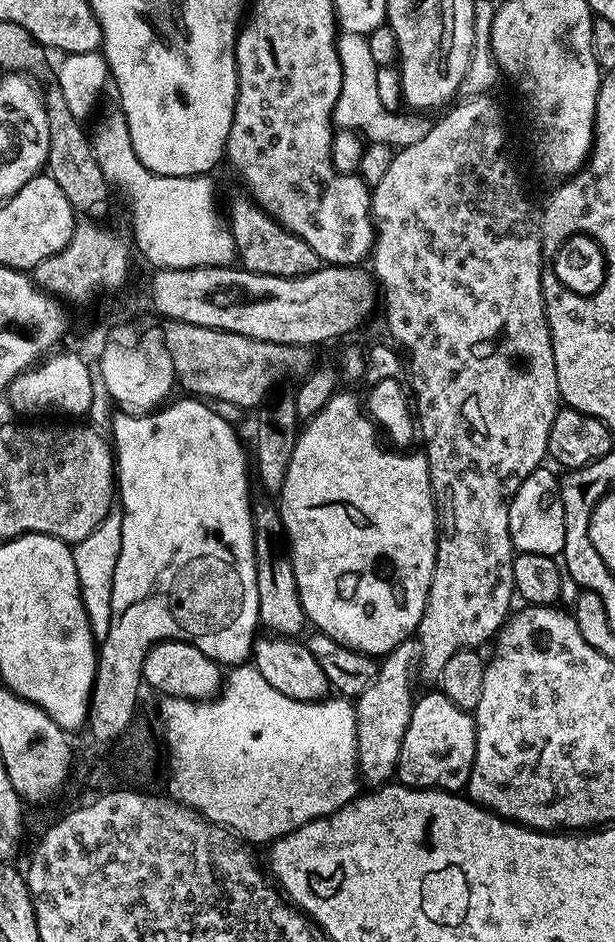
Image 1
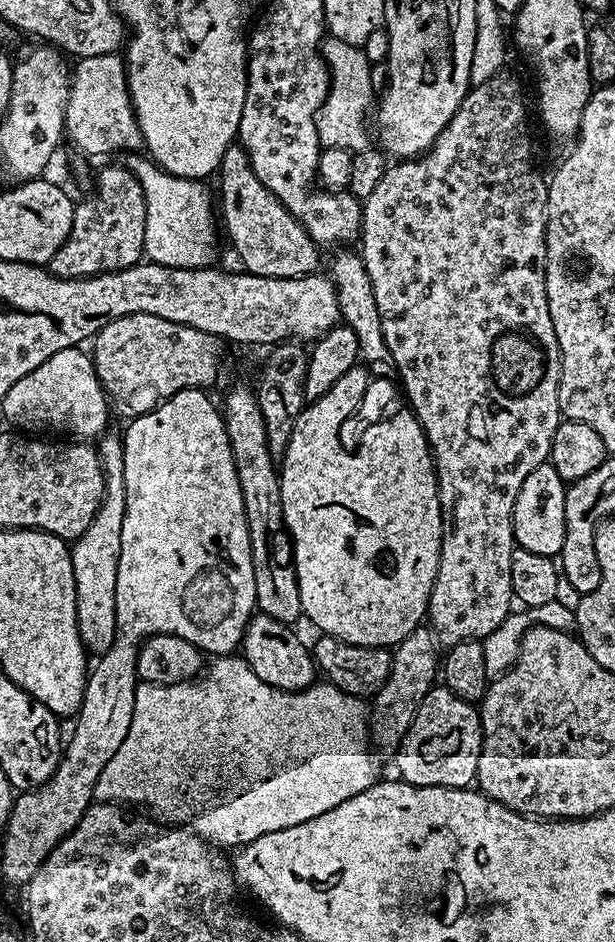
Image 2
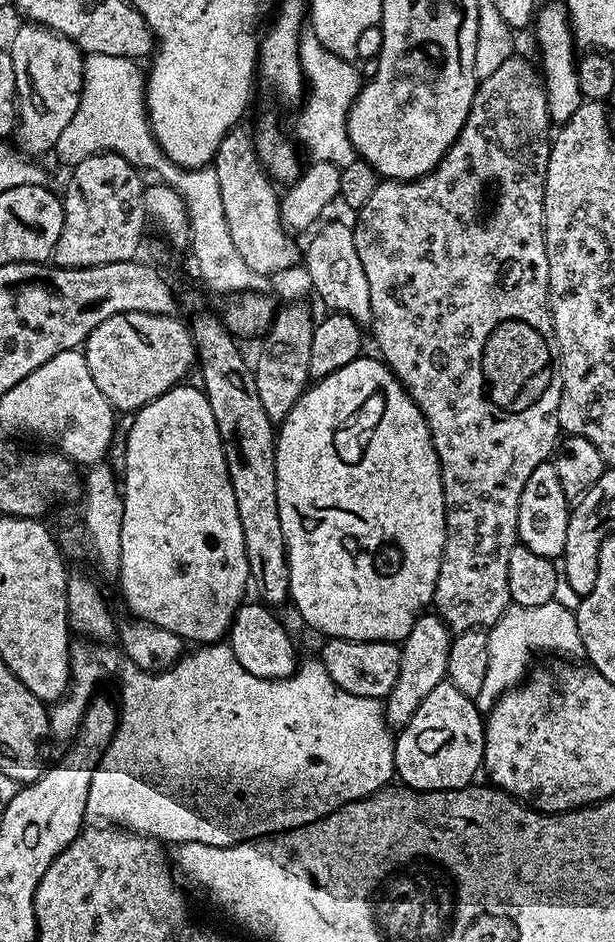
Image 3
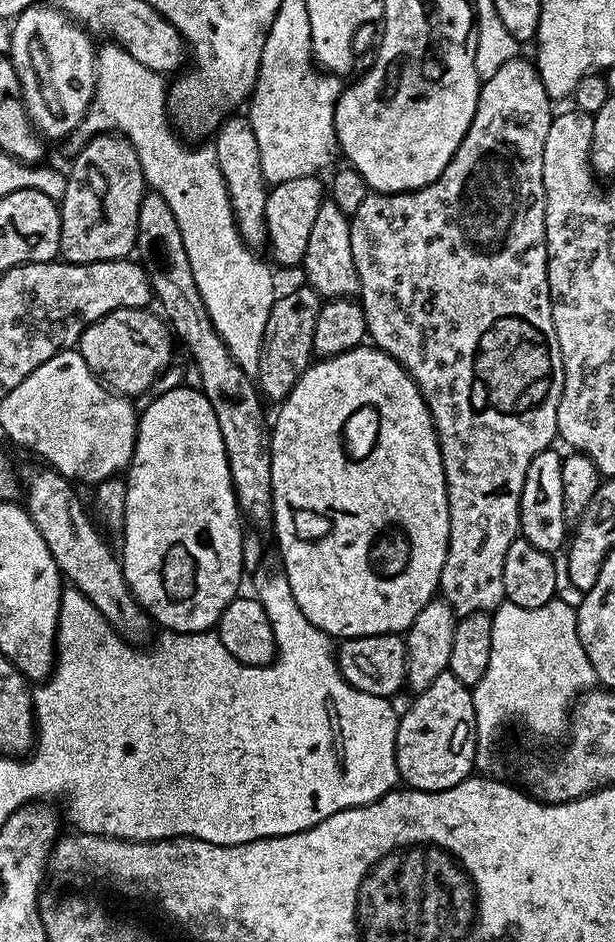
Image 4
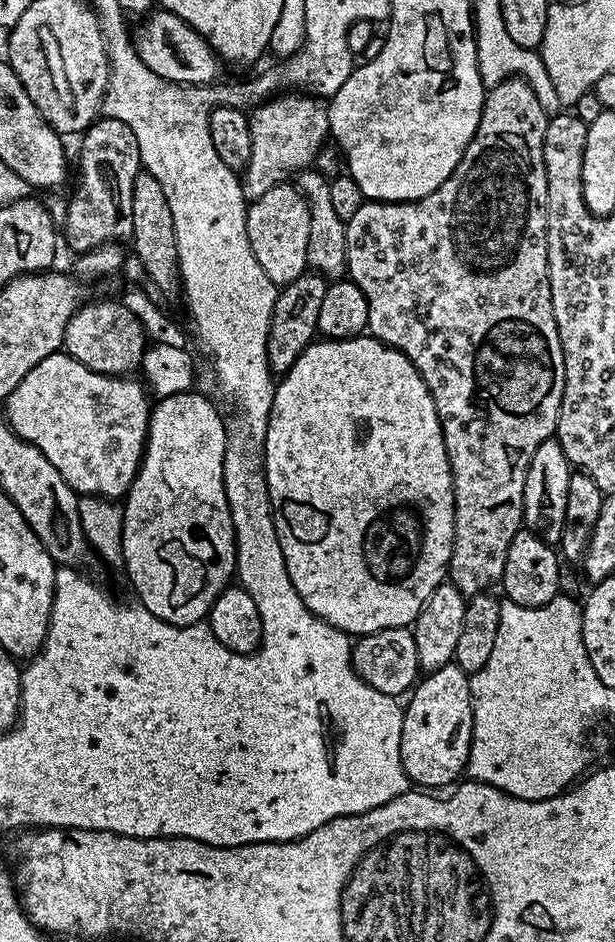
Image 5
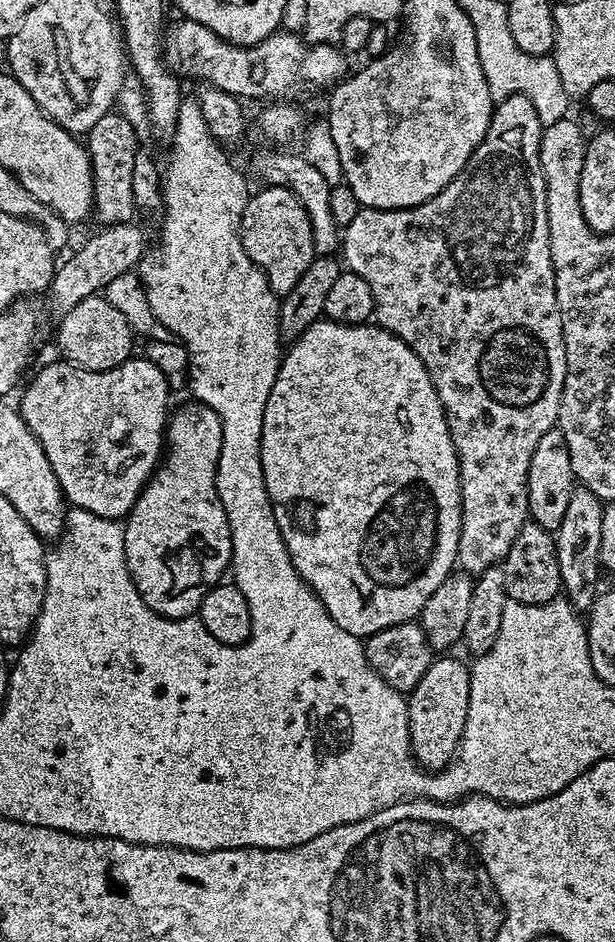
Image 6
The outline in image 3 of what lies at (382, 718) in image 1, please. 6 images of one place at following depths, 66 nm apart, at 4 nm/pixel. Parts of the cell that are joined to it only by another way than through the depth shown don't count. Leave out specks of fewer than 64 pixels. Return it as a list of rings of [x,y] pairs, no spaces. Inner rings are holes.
[[[421,614],[414,622],[410,634],[406,634],[406,638],[400,644],[398,682],[394,682],[394,690],[390,690],[390,694],[383,701],[384,717],[393,729],[405,728],[414,710],[422,706],[426,694],[430,694],[434,686],[445,683],[452,638],[453,633],[448,631],[448,627],[435,614]]]

